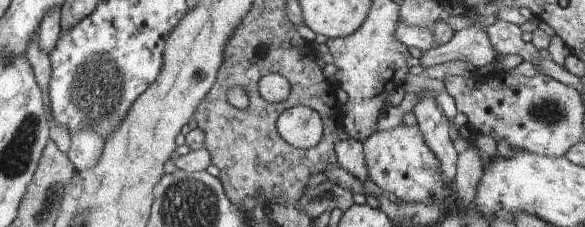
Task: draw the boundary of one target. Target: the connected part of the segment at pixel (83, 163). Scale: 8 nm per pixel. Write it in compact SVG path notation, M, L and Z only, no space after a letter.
M82 128L70 131L71 145L66 153L79 171L94 168L103 153L106 139L94 129Z

